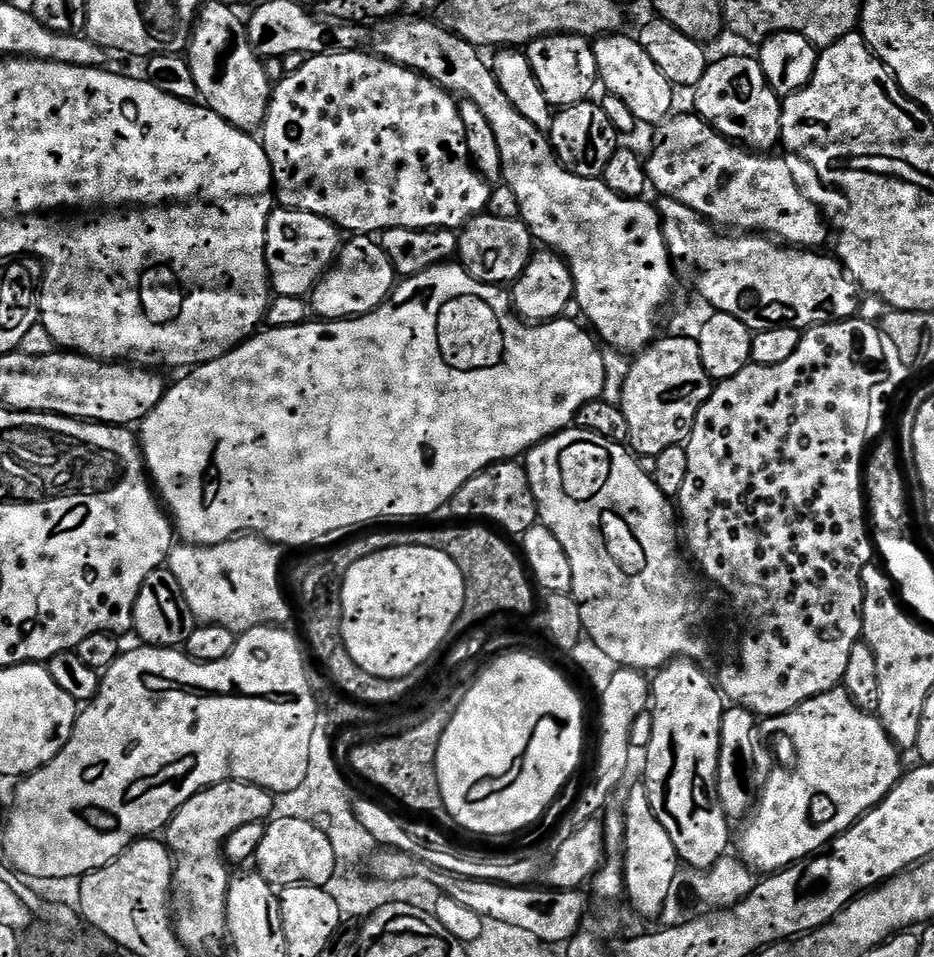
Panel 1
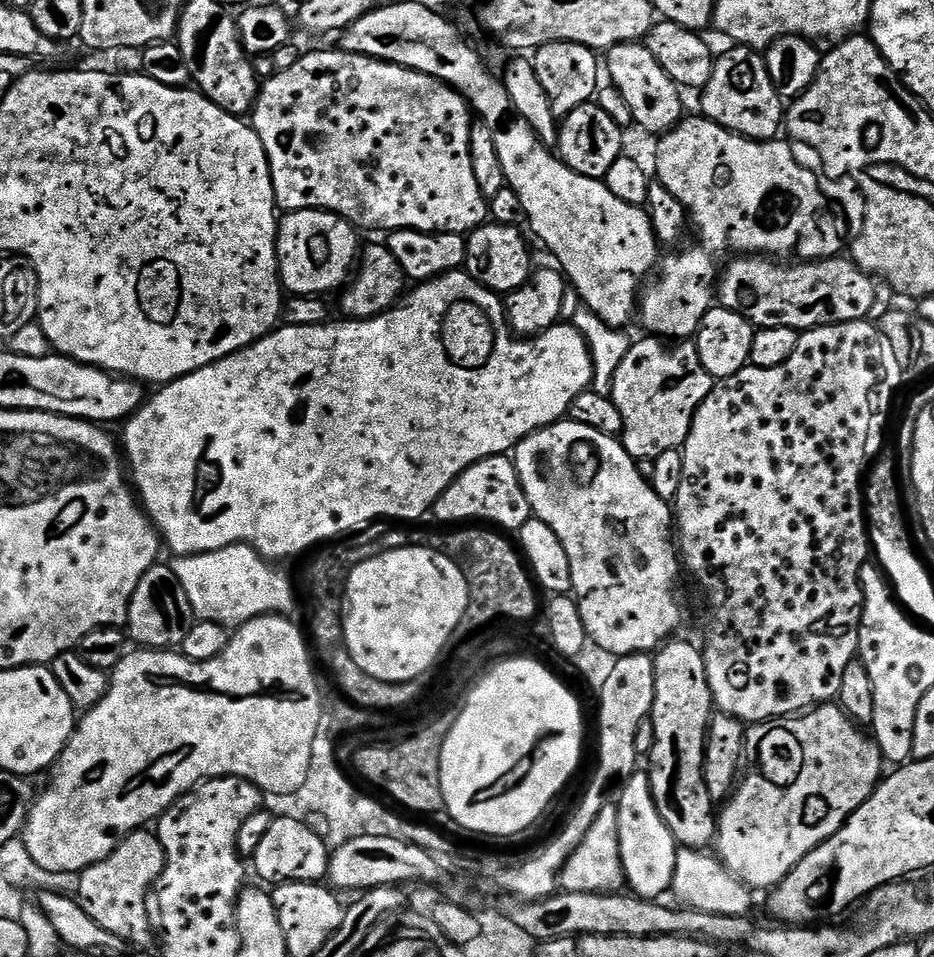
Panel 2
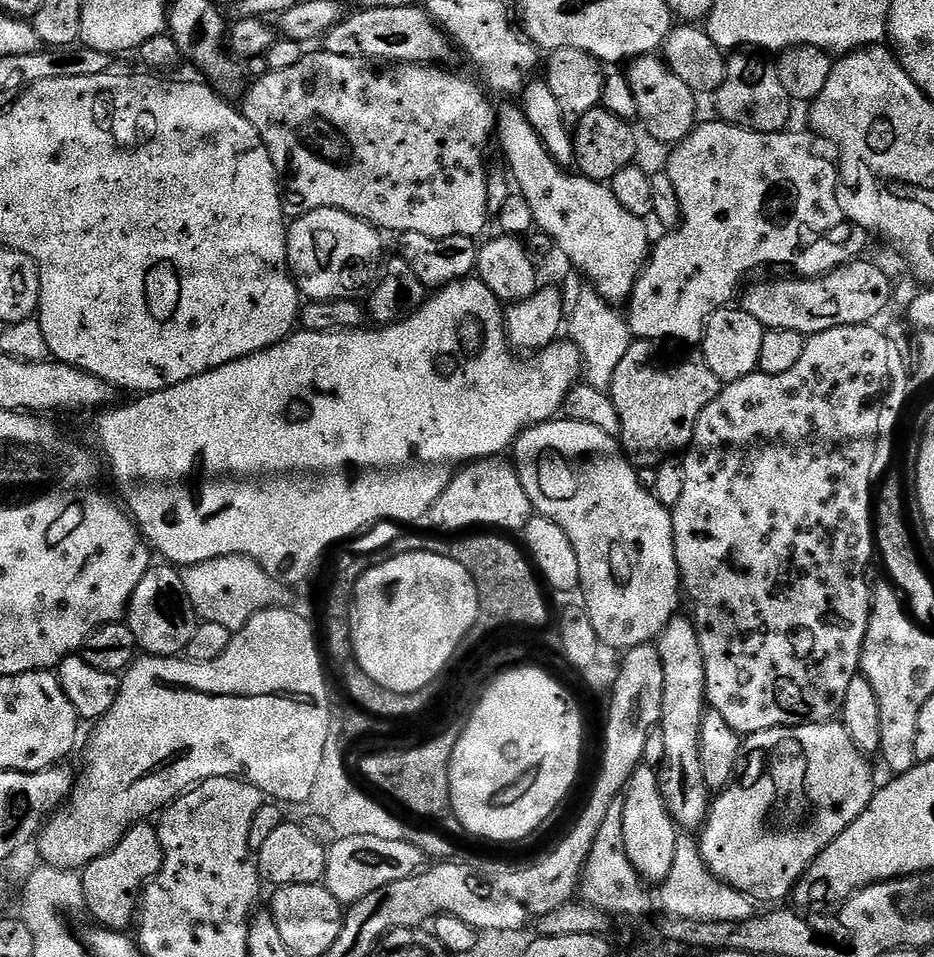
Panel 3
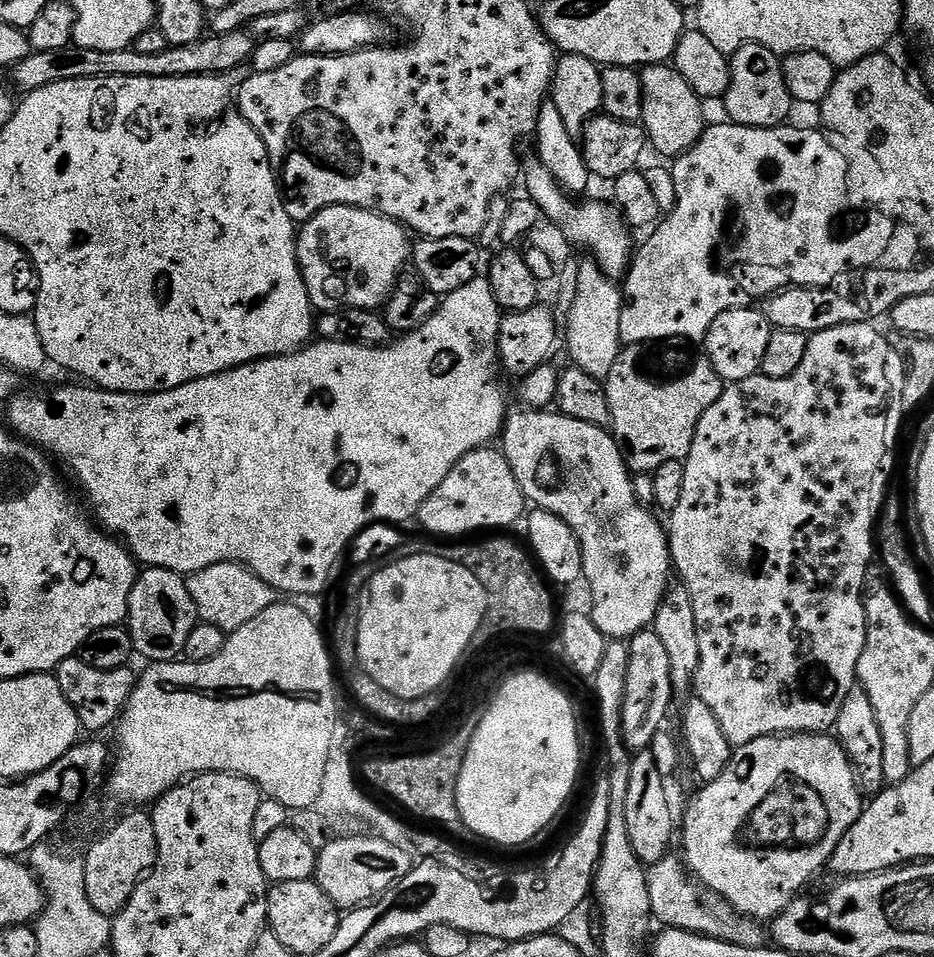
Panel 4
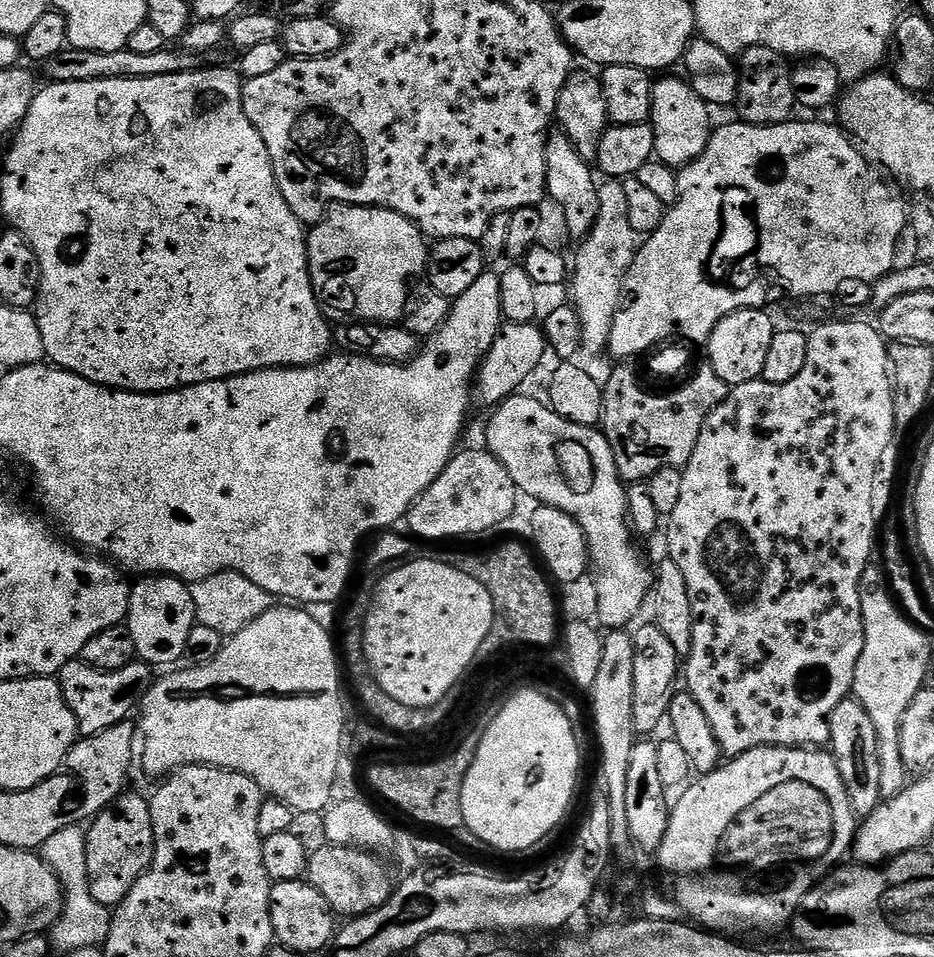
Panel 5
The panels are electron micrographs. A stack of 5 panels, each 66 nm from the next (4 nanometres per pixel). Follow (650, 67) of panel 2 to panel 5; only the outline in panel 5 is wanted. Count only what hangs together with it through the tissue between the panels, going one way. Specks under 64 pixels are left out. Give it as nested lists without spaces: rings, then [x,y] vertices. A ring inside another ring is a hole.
[[[668,74],[665,80],[657,79],[652,85],[652,119],[650,121],[654,134],[654,142],[656,143],[655,159],[662,164],[667,164],[673,170],[679,170],[692,160],[697,160],[702,154],[702,150],[706,150],[706,146],[710,142],[714,131],[714,123],[712,124],[712,116],[710,113],[710,105],[702,98],[698,98],[698,94],[688,83],[687,79],[680,80],[676,74]]]

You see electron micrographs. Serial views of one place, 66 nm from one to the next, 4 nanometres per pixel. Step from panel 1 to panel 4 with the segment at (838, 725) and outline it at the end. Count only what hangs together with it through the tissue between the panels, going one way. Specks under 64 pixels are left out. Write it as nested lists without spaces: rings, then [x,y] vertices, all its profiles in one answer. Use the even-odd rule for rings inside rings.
[[[798,732],[783,736],[754,738],[754,742],[746,742],[746,746],[735,749],[726,770],[722,770],[722,774],[718,774],[718,778],[707,781],[701,788],[704,789],[689,802],[688,813],[684,816],[684,829],[681,832],[679,829],[678,832],[678,844],[684,847],[684,852],[682,851],[684,867],[704,888],[706,886],[710,891],[717,892],[733,908],[733,913],[761,922],[770,922],[779,912],[786,910],[789,902],[797,899],[803,893],[800,891],[823,868],[829,867],[838,842],[842,842],[842,838],[848,833],[850,826],[859,818],[862,811],[862,793],[860,787],[856,785],[856,775],[852,764],[848,760],[847,754],[842,750],[840,741],[832,734]]]

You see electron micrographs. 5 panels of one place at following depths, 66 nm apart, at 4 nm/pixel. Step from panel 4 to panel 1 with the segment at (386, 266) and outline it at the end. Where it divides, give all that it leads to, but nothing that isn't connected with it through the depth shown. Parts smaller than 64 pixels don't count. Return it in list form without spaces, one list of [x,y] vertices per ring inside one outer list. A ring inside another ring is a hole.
[[[273,207],[266,226],[266,266],[277,296],[307,297],[314,285],[336,262],[342,247],[342,232],[332,221],[318,214]]]

